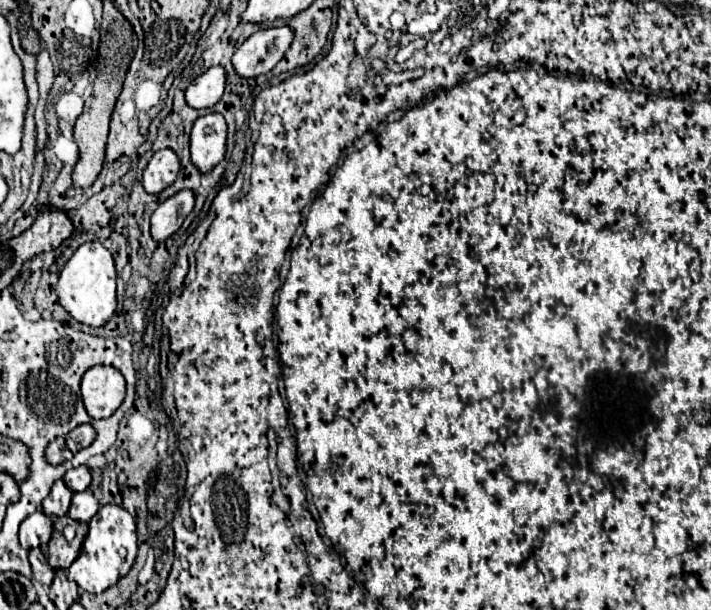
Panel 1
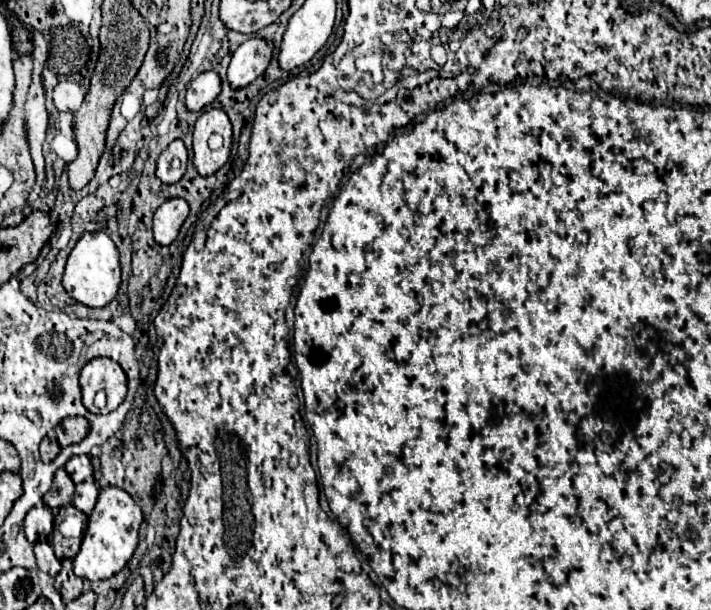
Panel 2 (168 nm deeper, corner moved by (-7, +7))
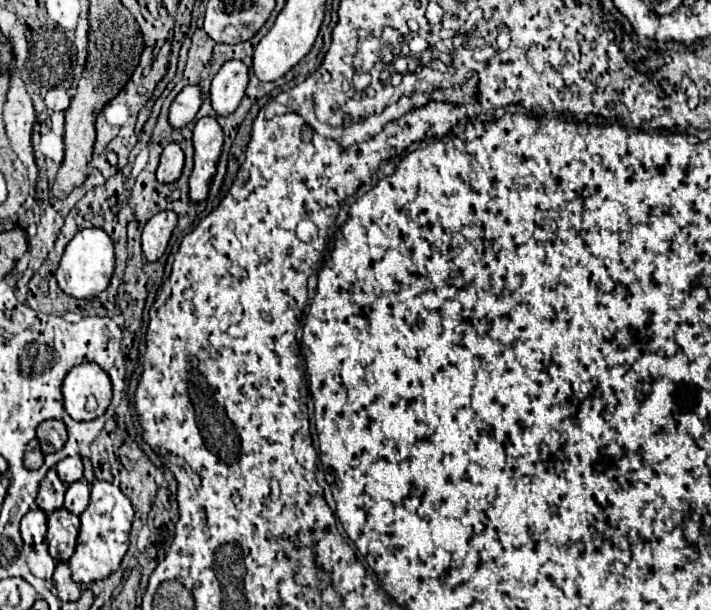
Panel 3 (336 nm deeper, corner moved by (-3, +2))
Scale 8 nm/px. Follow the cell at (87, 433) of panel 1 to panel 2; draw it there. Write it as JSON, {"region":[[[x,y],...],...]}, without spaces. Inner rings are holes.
{"region":[[[72,416],[72,418],[64,418],[58,426],[56,426],[56,438],[58,438],[58,444],[62,448],[70,446],[70,444],[76,444],[80,442],[86,434],[88,434],[90,426],[88,426],[88,420],[86,418],[78,418],[78,416]]]}

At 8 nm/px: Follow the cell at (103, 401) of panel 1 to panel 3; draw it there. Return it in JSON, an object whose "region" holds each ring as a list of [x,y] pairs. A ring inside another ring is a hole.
{"region":[[[82,363],[82,365],[76,365],[70,369],[68,377],[64,379],[64,407],[68,411],[68,415],[76,421],[92,421],[100,415],[104,415],[104,411],[108,409],[112,401],[112,383],[110,383],[110,377],[108,373],[96,365],[96,363]],[[94,395],[96,401],[98,401],[98,407],[96,411],[86,411],[86,399]]]}

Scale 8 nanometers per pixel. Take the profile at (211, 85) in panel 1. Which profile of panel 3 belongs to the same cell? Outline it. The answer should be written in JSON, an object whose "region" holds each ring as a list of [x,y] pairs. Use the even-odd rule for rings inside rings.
{"region":[[[188,85],[180,91],[180,95],[172,101],[170,107],[170,125],[174,129],[182,129],[184,125],[188,125],[198,109],[202,107],[204,95],[202,95],[202,87],[200,85]]]}

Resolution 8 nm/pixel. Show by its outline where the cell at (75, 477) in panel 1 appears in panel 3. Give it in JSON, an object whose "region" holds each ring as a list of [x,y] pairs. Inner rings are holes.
{"region":[[[66,457],[56,465],[56,473],[60,477],[62,483],[70,485],[74,481],[80,481],[84,477],[84,467],[82,467],[82,459],[76,457]]]}

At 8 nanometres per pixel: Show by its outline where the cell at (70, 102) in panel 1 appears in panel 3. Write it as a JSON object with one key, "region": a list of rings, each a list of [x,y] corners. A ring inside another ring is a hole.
{"region":[[[52,89],[46,93],[46,99],[44,99],[44,103],[50,111],[66,111],[70,107],[70,101],[72,99],[64,89]]]}

